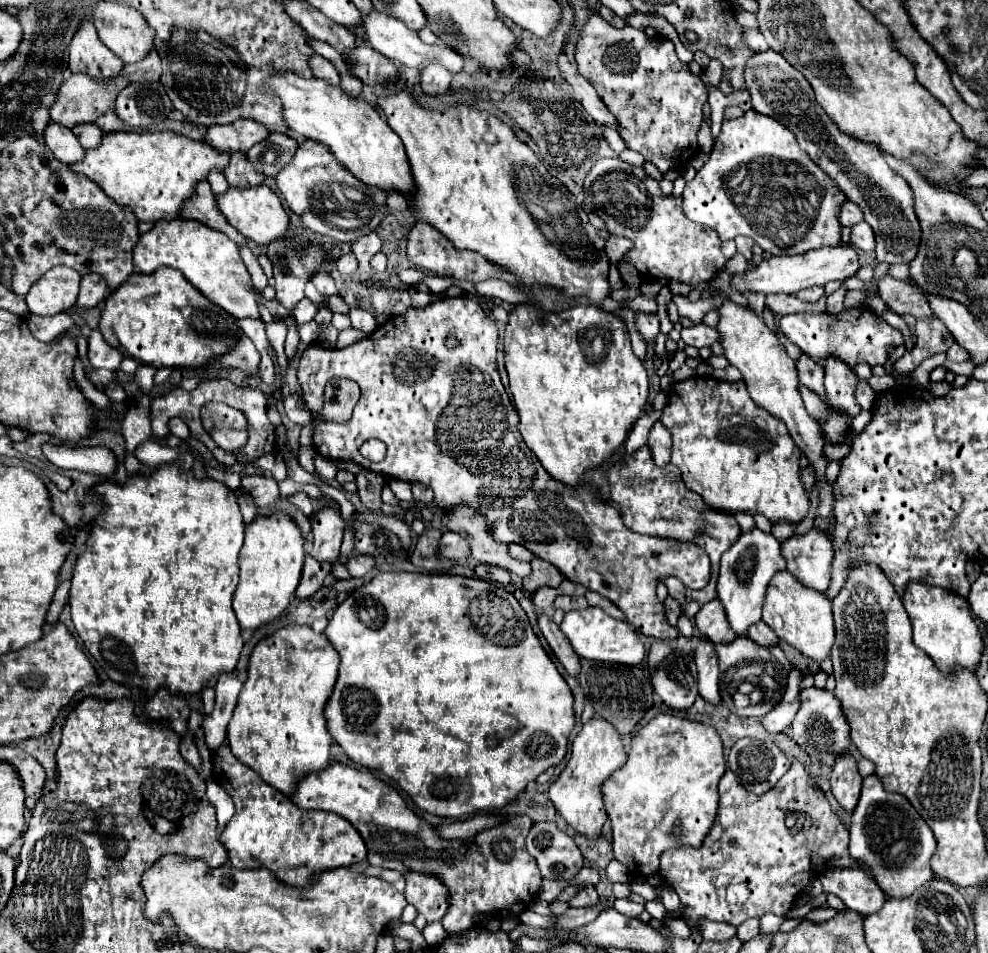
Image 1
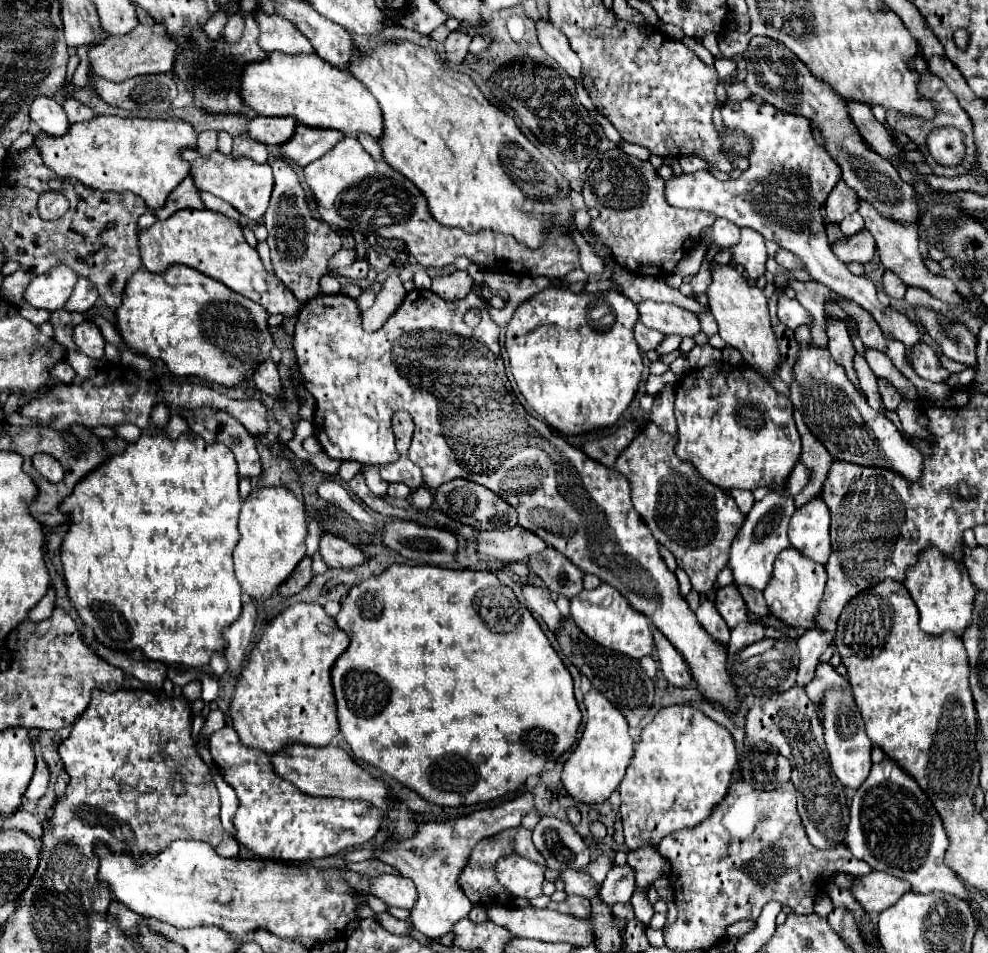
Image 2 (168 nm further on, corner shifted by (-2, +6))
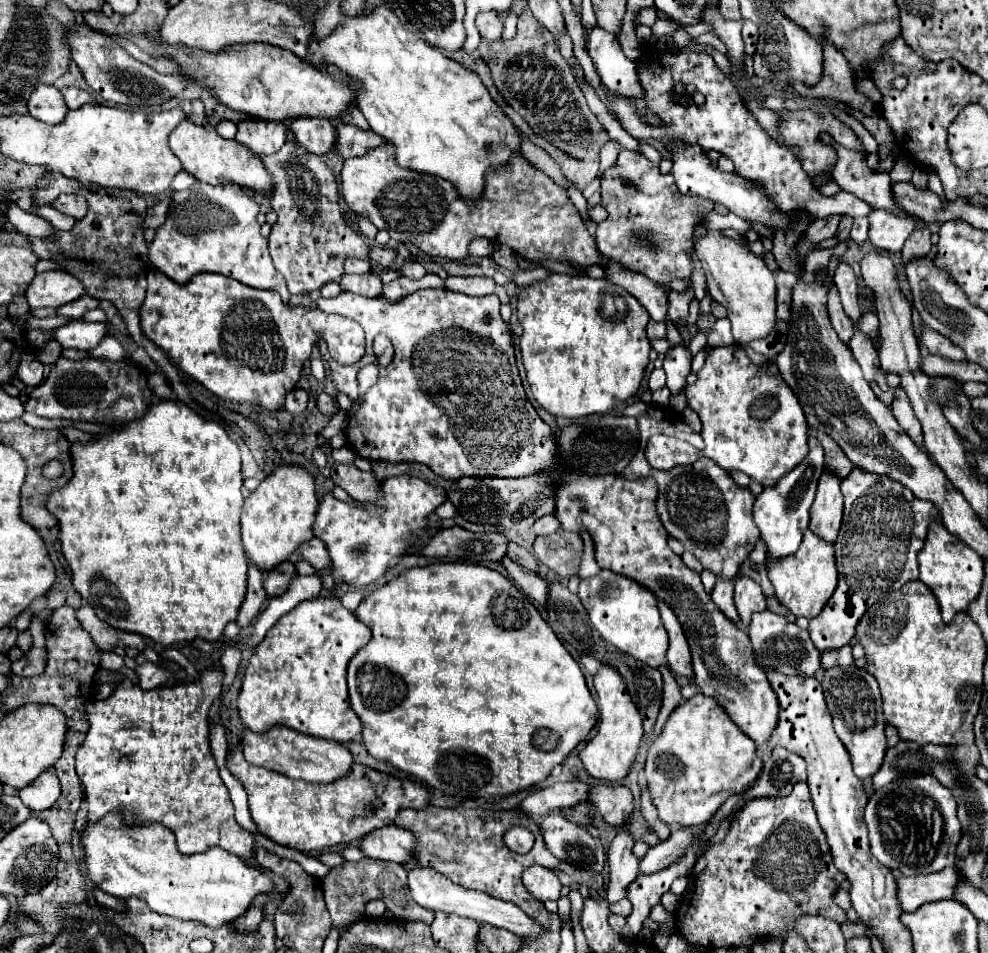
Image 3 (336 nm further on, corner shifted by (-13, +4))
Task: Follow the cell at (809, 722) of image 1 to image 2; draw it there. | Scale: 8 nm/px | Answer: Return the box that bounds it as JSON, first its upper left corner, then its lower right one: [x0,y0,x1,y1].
[805,663,849,717]

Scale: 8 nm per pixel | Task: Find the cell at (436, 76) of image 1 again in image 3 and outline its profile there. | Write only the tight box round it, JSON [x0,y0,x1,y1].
[476,11,504,39]

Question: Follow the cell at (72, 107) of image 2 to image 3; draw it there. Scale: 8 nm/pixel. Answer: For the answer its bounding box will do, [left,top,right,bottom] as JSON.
[62,87,94,109]

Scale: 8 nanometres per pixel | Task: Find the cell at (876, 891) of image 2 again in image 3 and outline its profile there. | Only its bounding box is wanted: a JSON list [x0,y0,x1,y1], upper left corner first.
[898,867,964,911]

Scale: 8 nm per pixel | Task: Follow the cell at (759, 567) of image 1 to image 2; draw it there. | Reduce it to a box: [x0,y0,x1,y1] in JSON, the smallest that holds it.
[727,493,795,591]

